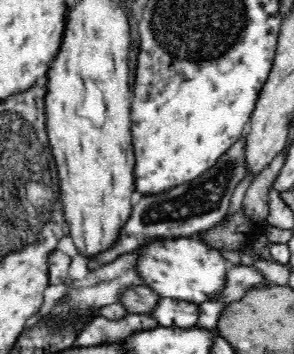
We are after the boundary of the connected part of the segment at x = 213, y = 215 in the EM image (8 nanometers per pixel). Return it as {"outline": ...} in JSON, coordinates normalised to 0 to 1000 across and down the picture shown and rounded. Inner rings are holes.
{"outline":[[[827,384],[803,407],[789,407],[789,418],[776,429],[762,429],[762,438],[748,441],[748,449],[711,483],[694,486],[687,497],[673,497],[660,508],[639,511],[629,525],[595,525],[568,540],[544,542],[544,548],[483,554],[476,571],[452,582],[449,607],[435,616],[435,627],[422,633],[422,644],[408,650],[408,667],[388,684],[388,695],[367,701],[361,712],[327,718],[320,729],[306,729],[296,740],[282,740],[279,754],[296,766],[333,763],[371,740],[395,734],[395,726],[490,695],[503,684],[503,672],[527,672],[531,667],[653,669],[735,638],[769,613],[799,531],[840,492],[837,401]]]}

